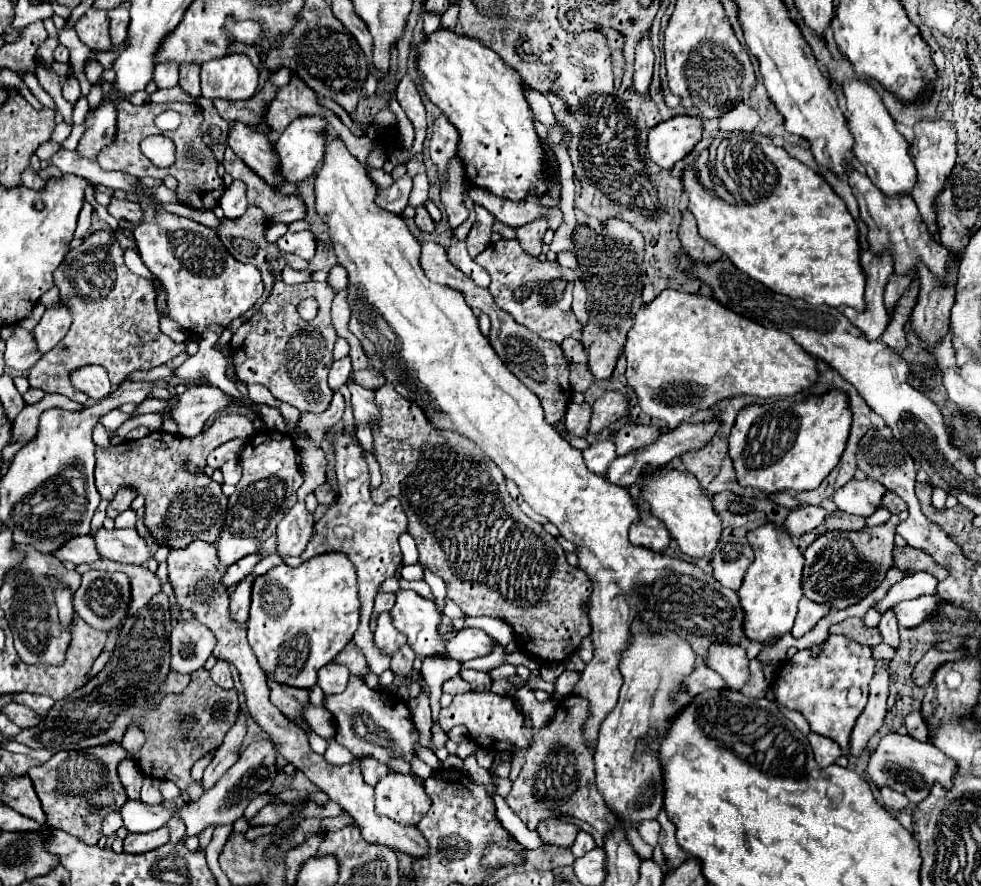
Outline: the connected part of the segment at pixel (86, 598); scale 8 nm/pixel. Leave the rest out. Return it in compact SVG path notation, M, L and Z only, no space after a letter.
M86 572L82 574L82 584L74 594L76 614L96 630L110 632L112 628L122 626L128 616L128 600L130 600L130 580L122 572Z

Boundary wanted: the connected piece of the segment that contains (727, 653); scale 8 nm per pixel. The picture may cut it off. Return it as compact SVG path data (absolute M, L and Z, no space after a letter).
M712 644L704 664L718 672L732 690L740 690L748 682L748 658L742 646Z

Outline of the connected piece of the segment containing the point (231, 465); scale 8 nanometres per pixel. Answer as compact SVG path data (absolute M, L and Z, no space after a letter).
M230 460L230 462L226 462L220 470L222 470L222 474L224 474L224 482L226 482L226 484L236 484L236 482L240 480L242 468L240 468L238 460Z

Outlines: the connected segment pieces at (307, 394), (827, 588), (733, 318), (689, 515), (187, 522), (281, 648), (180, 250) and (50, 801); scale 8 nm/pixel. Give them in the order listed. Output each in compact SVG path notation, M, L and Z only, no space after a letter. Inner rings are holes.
M280 257L270 263L274 274L274 288L262 308L246 320L230 340L230 352L236 368L236 376L242 382L264 384L272 396L280 402L296 406L300 412L322 414L332 400L332 390L328 386L328 368L332 366L332 348L336 342L336 330L330 322L330 304L336 292L326 282L306 282L298 286L288 286L282 282L282 270L286 259ZM304 298L316 298L320 302L320 312L314 320L302 320L296 306Z
M892 516L886 524L874 528L830 530L818 536L804 550L804 596L818 604L828 604L842 610L860 602L868 592L874 592L876 586L880 586L880 582L884 580L886 572L892 568L892 548L898 524L900 518Z
M662 290L648 306L640 308L632 330L628 332L624 354L628 360L626 378L638 394L640 408L650 416L668 422L670 428L694 418L698 410L708 410L716 402L732 396L750 394L758 398L788 398L818 382L816 360L808 356L792 336L776 332L776 328L764 328L724 308L714 298L678 290Z
M650 470L642 476L642 496L650 504L650 512L666 524L682 554L712 562L712 552L722 536L722 520L712 508L712 500L700 488L696 476L678 470Z
M222 414L214 420L214 424L208 430L204 430L196 438L180 440L174 434L150 432L140 440L126 440L120 446L112 444L106 448L96 446L96 488L102 496L102 502L91 520L89 534L93 536L103 525L106 508L112 502L112 496L120 488L132 486L138 490L138 494L144 494L146 498L144 524L160 546L168 544L174 550L174 548L186 548L194 540L214 542L224 526L228 500L222 494L220 484L216 484L212 478L204 474L188 474L186 470L180 468L180 462L190 460L194 466L204 468L206 456L214 448L235 438L246 441L253 435L254 428L250 418L242 414Z
M326 552L302 562L298 568L278 564L268 574L256 576L252 582L252 604L248 618L248 642L264 672L272 672L280 684L294 688L312 688L318 670L334 660L334 656L352 640L358 628L360 600L356 586L356 568L342 552Z
M154 198L140 200L144 218L134 232L134 238L142 262L168 294L166 304L170 308L170 318L190 334L202 334L204 330L220 334L262 296L264 286L258 268L232 258L212 228L176 214L156 212L148 206L152 200Z
M108 744L78 752L58 752L46 764L30 768L28 776L46 812L46 824L52 828L60 828L94 846L102 836L102 818L108 812L116 812L126 802L126 792L118 778L118 764L124 758L126 750L120 748L120 744ZM90 802L104 806L102 812L90 814Z

